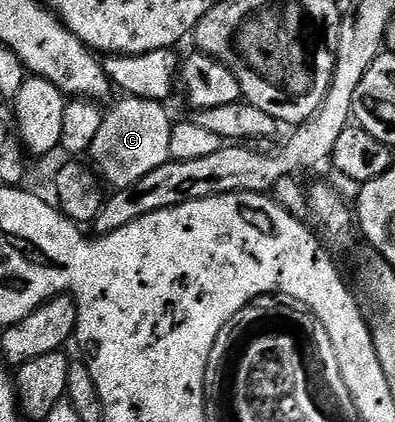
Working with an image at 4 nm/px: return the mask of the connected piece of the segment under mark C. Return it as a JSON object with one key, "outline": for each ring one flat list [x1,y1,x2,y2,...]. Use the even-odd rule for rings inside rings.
{"outline":[[131,97,121,98,121,103,111,112,105,114,102,121,102,129,98,129,98,137,94,137,94,145,90,152,91,166,98,172,99,178,109,183,109,188,119,189,132,187,146,173,154,173,162,164,170,158,170,133,174,122,173,116,168,116,168,111,159,99,134,99]]}

